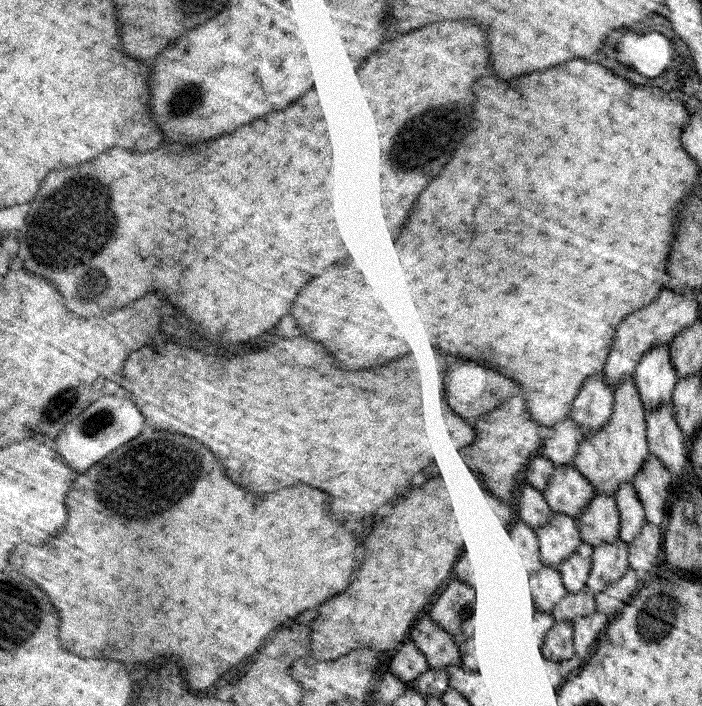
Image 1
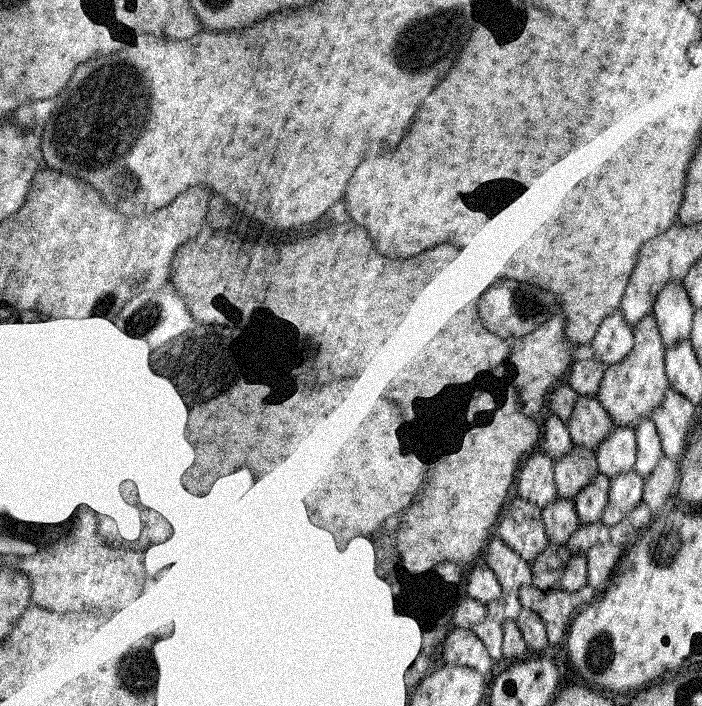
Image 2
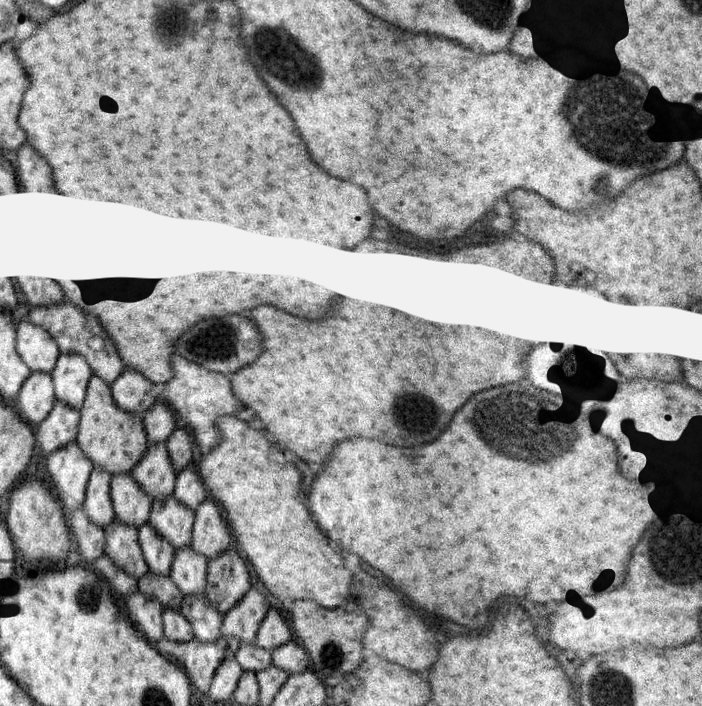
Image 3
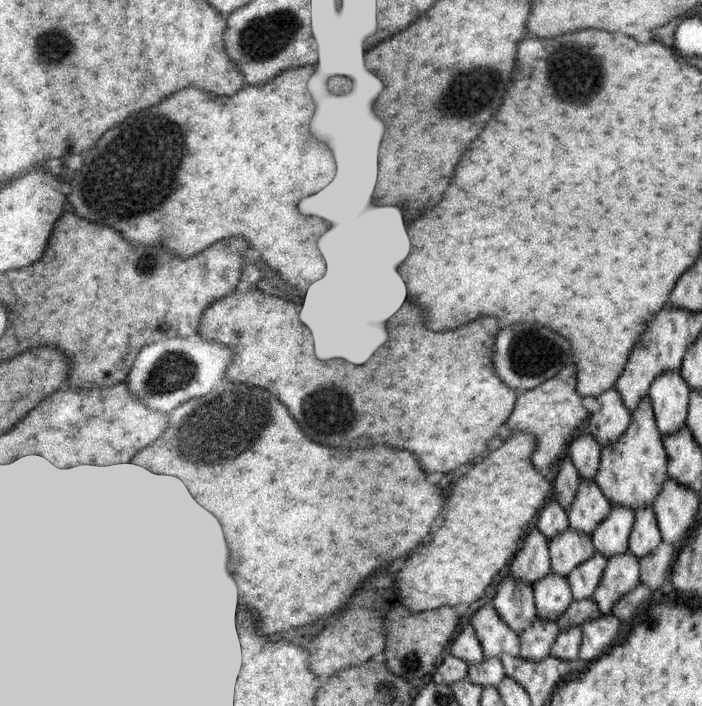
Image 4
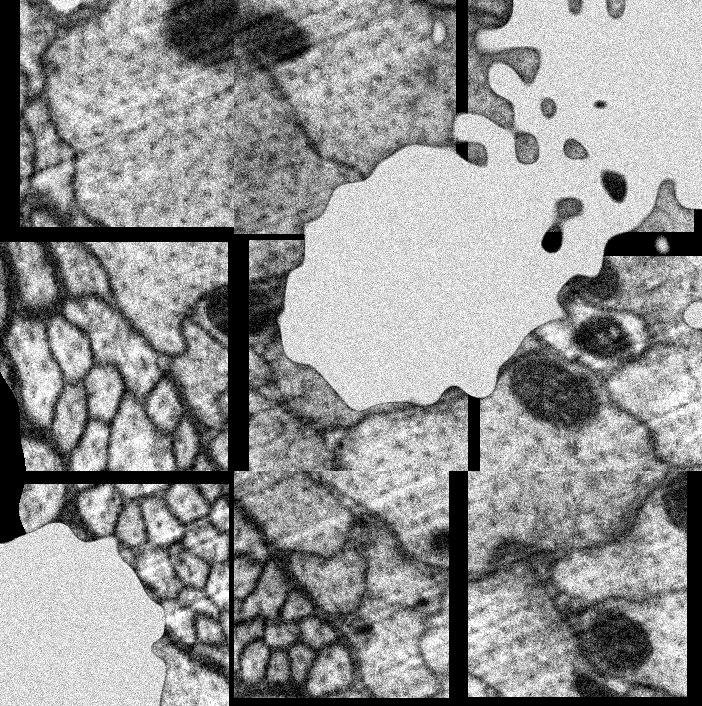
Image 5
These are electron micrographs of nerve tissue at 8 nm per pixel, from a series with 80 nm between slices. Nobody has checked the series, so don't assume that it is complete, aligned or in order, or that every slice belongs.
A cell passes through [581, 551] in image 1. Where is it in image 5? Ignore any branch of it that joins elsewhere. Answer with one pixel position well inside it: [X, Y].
[192, 570]

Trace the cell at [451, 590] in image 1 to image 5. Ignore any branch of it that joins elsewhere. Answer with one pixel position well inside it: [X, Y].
[244, 574]

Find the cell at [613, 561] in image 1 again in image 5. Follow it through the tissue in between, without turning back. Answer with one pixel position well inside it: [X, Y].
[153, 565]

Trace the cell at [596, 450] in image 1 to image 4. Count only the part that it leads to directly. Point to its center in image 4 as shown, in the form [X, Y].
[631, 472]

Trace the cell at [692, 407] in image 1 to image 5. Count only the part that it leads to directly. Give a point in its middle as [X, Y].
[71, 418]

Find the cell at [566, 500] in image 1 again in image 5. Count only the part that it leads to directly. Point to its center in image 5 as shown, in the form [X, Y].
[185, 499]

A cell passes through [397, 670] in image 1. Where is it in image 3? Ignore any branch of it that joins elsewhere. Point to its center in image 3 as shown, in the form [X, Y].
[273, 633]

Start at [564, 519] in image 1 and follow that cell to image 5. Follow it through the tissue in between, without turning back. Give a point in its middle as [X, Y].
[212, 546]

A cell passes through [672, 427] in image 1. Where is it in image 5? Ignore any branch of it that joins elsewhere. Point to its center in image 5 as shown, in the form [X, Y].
[89, 460]

